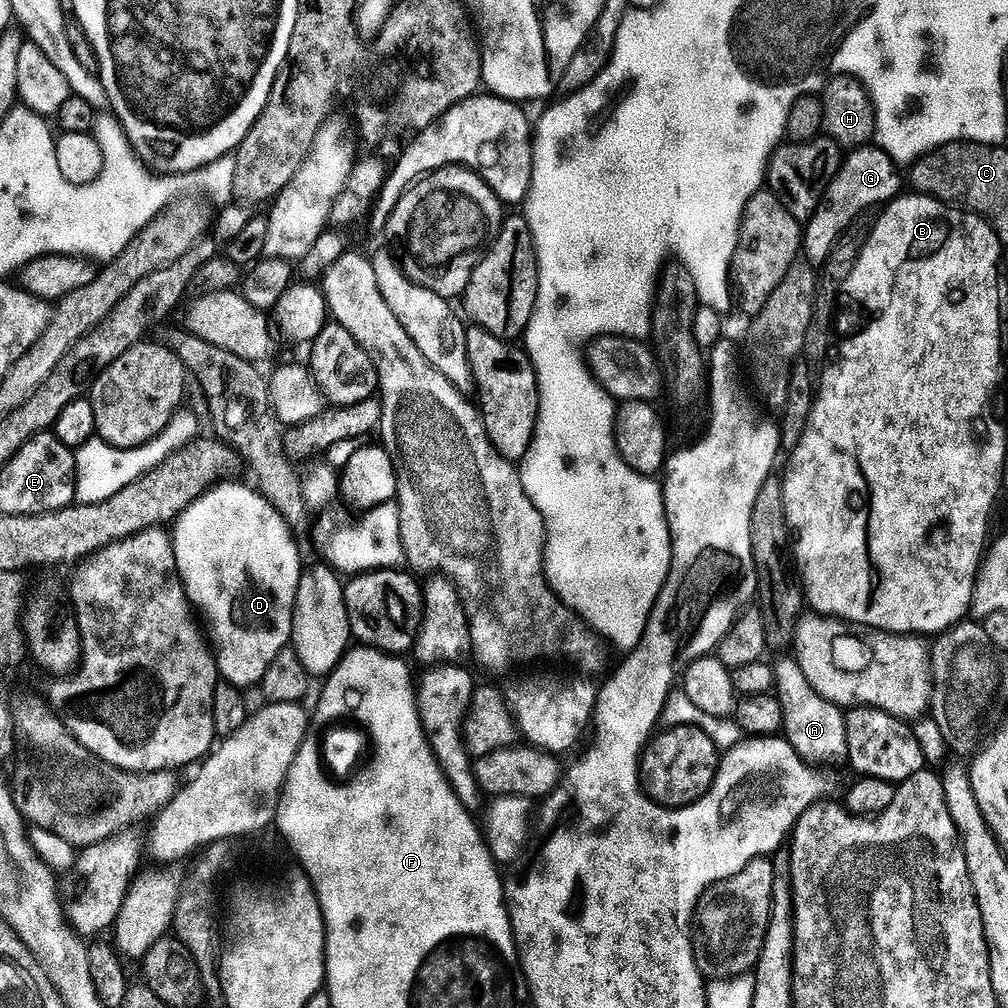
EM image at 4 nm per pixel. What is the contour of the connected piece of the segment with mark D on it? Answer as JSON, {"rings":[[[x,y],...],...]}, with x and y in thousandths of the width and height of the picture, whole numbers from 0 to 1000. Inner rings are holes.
{"rings":[[[218,478],[208,483],[202,491],[195,493],[180,509],[178,516],[174,517],[174,524],[175,528],[173,527],[171,532],[171,541],[175,547],[175,561],[179,566],[179,576],[183,578],[183,584],[191,604],[197,608],[200,615],[200,610],[202,610],[203,616],[201,615],[201,618],[204,620],[204,627],[208,632],[209,642],[212,644],[212,658],[217,670],[225,678],[231,679],[239,685],[246,685],[249,679],[257,680],[261,676],[264,665],[268,665],[268,657],[272,657],[272,653],[276,653],[276,649],[281,643],[287,642],[290,634],[290,618],[292,617],[292,605],[294,604],[294,582],[298,579],[299,568],[297,566],[286,568],[280,561],[270,560],[270,556],[282,556],[286,552],[286,547],[291,547],[292,537],[289,526],[277,509],[270,504],[268,498],[262,496],[253,484],[247,483],[242,478]]]}

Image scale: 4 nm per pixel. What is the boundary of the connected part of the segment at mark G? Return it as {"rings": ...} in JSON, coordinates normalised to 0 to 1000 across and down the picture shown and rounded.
{"rings":[[[872,145],[844,148],[836,156],[831,173],[823,181],[820,190],[806,215],[797,223],[798,241],[796,250],[807,263],[813,261],[829,246],[837,229],[856,212],[860,206],[872,207],[894,193],[895,171],[888,159]]]}

